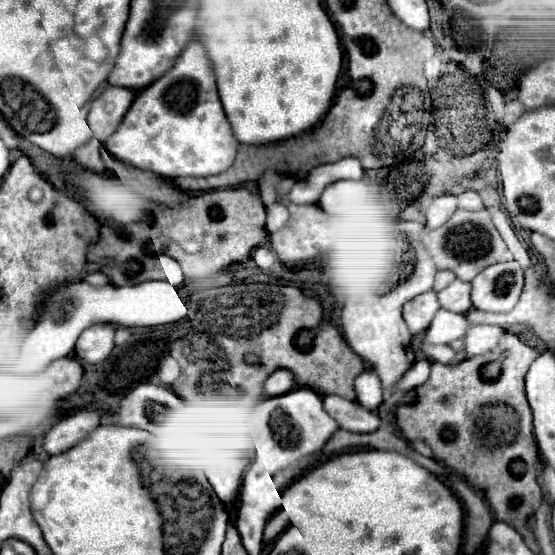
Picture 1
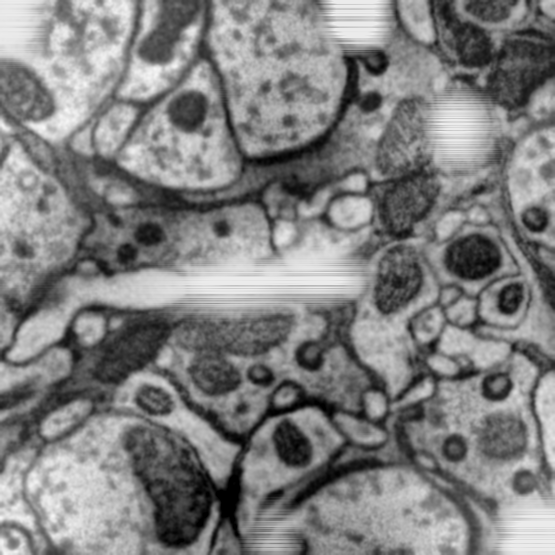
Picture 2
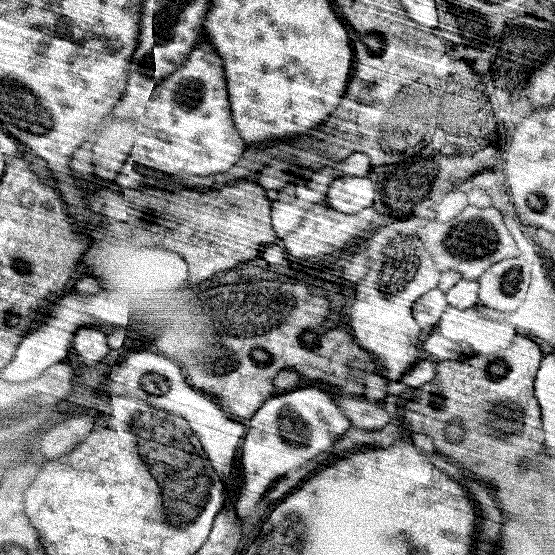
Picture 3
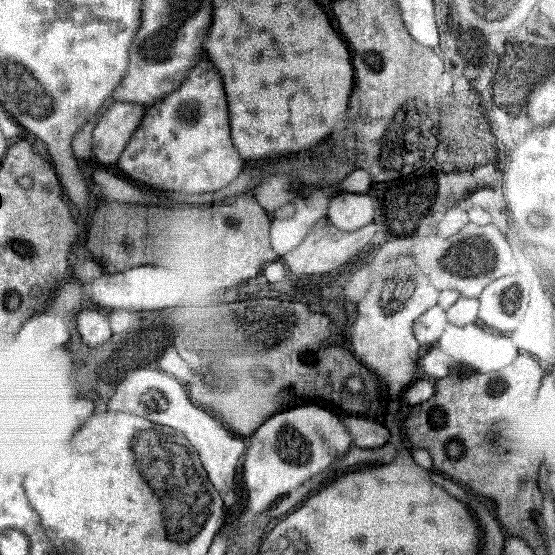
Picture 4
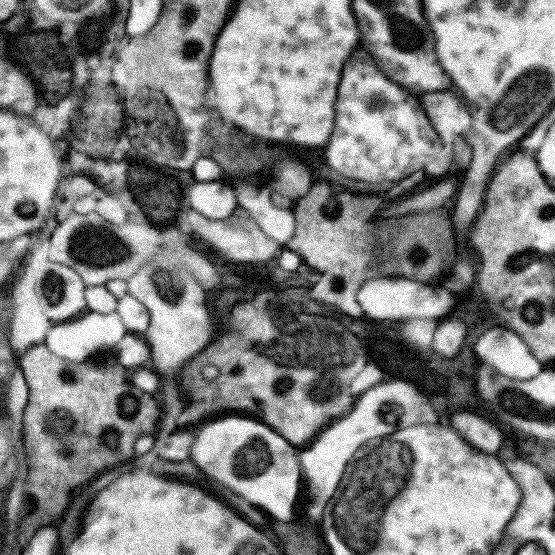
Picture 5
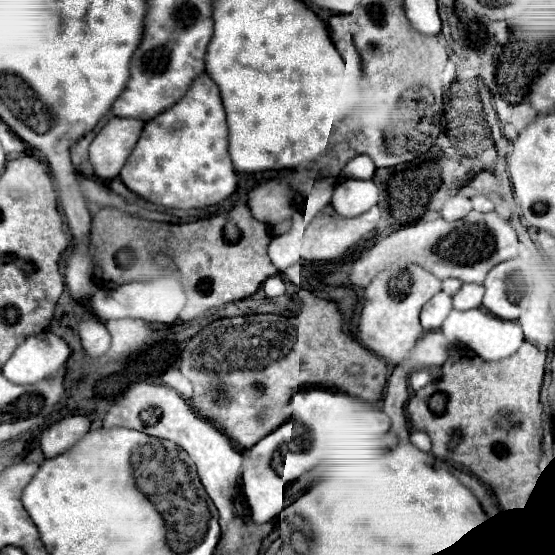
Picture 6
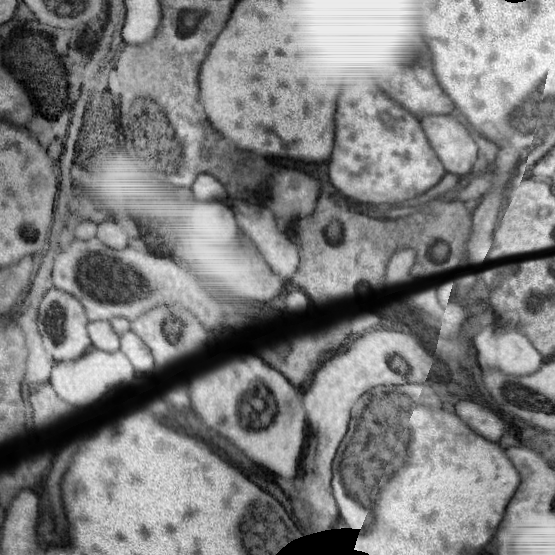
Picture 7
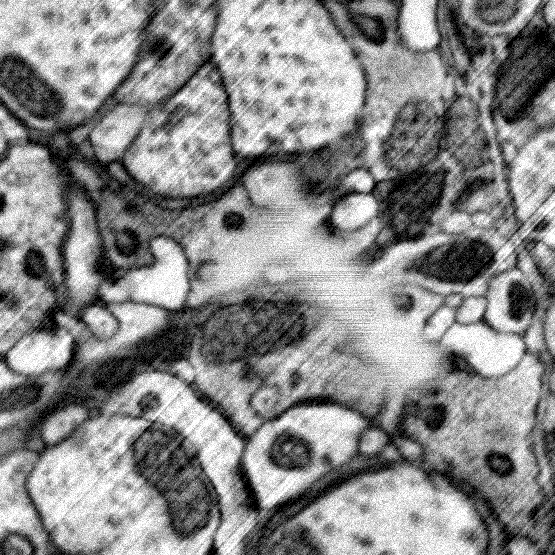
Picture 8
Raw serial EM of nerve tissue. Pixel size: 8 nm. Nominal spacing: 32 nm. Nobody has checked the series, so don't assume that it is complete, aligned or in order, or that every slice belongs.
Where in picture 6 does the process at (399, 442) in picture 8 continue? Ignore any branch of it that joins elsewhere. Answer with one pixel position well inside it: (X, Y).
(420, 440)

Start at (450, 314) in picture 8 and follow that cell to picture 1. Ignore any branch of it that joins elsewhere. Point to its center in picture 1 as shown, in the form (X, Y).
(419, 314)

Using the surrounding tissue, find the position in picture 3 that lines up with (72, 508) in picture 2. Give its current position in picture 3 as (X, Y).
(72, 525)

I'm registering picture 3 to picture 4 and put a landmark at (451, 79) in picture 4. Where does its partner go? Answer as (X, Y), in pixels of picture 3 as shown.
(451, 62)

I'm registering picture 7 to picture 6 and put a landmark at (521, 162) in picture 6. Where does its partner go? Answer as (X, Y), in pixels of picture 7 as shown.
(45, 180)

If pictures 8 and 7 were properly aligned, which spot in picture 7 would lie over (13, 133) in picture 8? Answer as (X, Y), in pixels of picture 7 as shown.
(546, 171)

